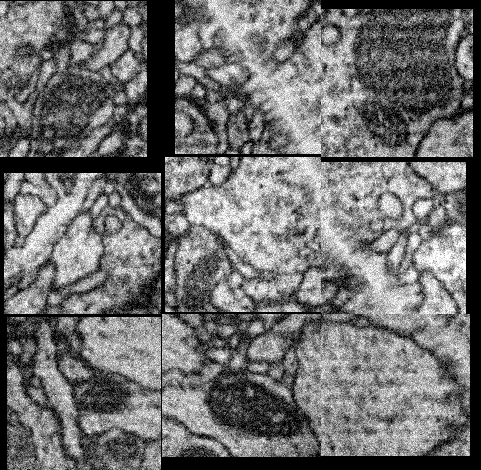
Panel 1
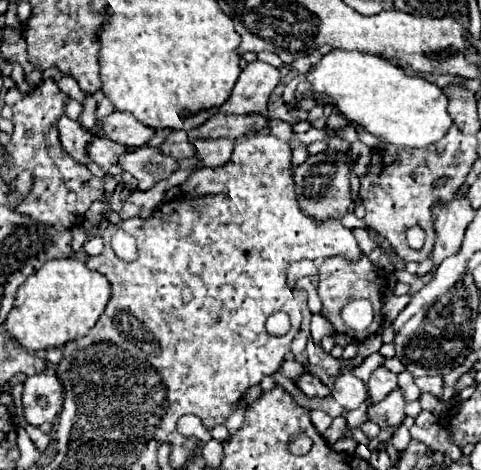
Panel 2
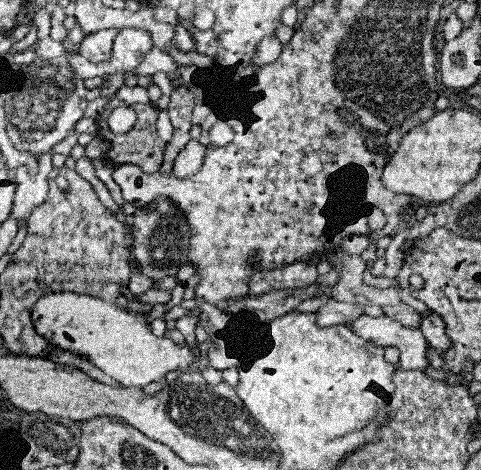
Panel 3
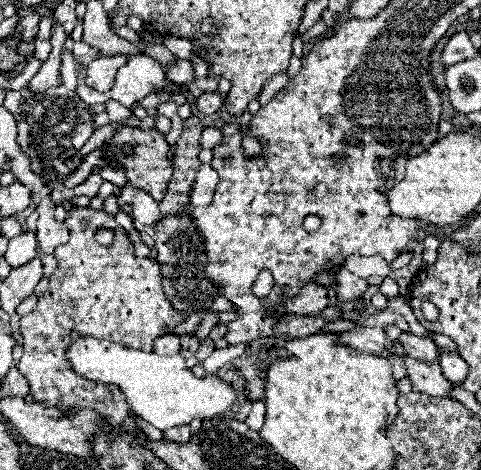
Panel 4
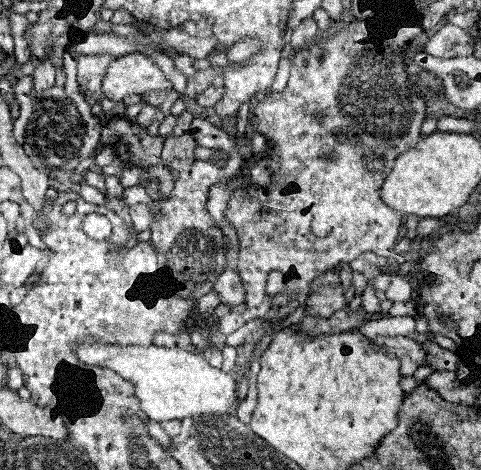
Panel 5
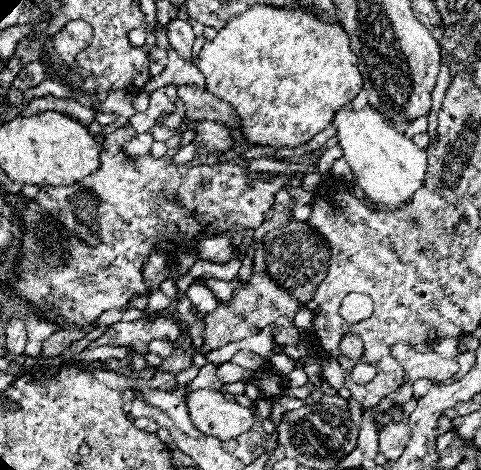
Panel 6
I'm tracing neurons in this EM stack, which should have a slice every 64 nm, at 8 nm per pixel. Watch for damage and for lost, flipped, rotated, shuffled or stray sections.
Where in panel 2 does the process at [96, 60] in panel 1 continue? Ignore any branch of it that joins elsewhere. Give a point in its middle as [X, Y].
[388, 413]

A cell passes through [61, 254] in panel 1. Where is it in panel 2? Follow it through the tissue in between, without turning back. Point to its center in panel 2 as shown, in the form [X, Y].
[450, 220]

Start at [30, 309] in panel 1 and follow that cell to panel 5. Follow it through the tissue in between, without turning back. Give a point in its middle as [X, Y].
[18, 267]

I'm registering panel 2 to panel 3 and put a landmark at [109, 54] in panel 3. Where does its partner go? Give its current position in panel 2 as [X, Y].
[371, 379]

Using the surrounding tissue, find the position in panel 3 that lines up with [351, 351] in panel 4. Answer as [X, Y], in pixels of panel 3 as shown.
[342, 325]

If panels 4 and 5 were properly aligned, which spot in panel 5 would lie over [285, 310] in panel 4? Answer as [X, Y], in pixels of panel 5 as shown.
[295, 314]

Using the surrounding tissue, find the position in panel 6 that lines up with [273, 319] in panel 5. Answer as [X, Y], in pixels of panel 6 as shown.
[274, 159]

